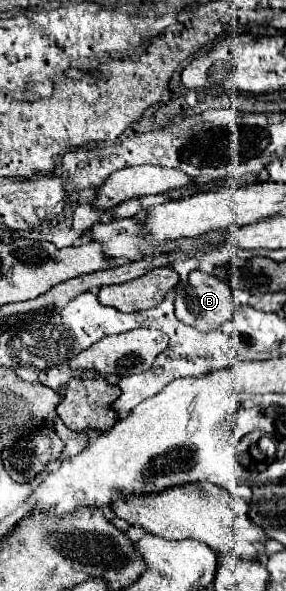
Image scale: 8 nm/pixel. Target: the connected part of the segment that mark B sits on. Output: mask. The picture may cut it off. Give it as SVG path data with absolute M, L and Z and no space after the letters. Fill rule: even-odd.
M195 270L189 274L187 290L183 294L179 294L175 300L175 314L181 322L189 324L191 328L195 328L199 332L211 332L215 328L219 328L223 322L227 322L237 312L237 306L239 304L233 296L231 288L225 282L221 282L215 276L209 276L205 272Z

